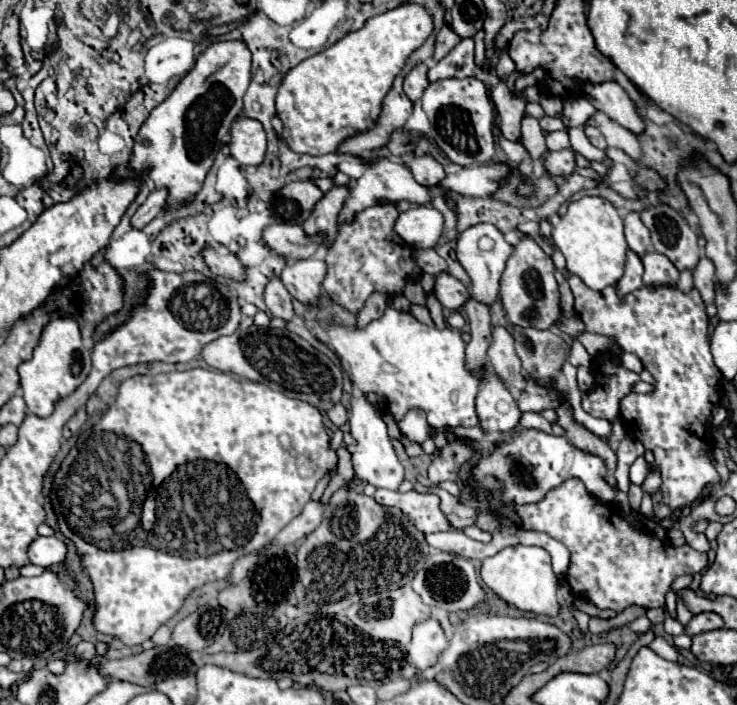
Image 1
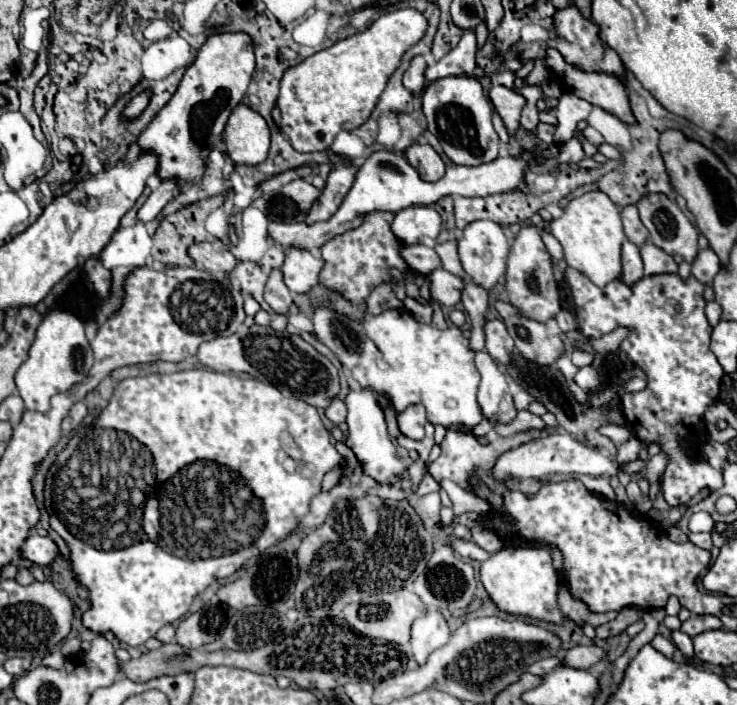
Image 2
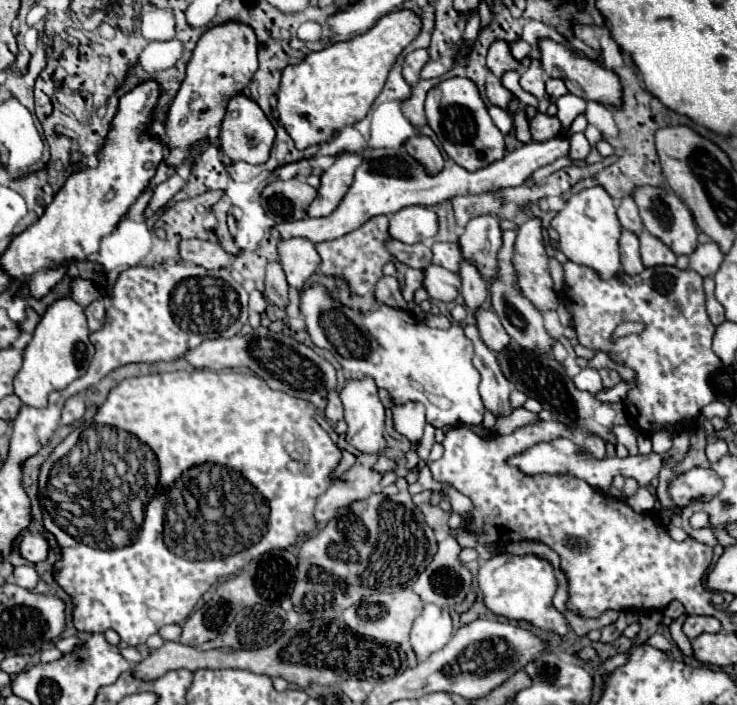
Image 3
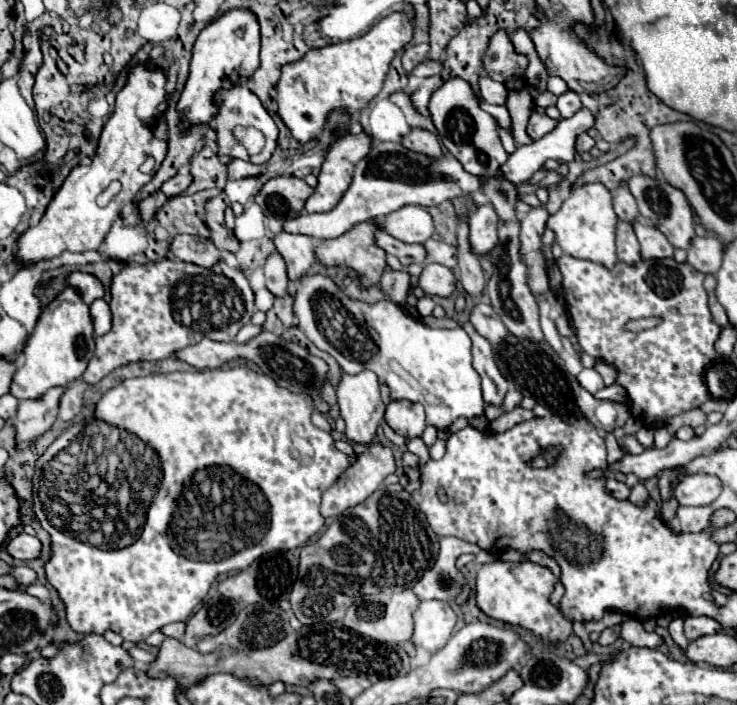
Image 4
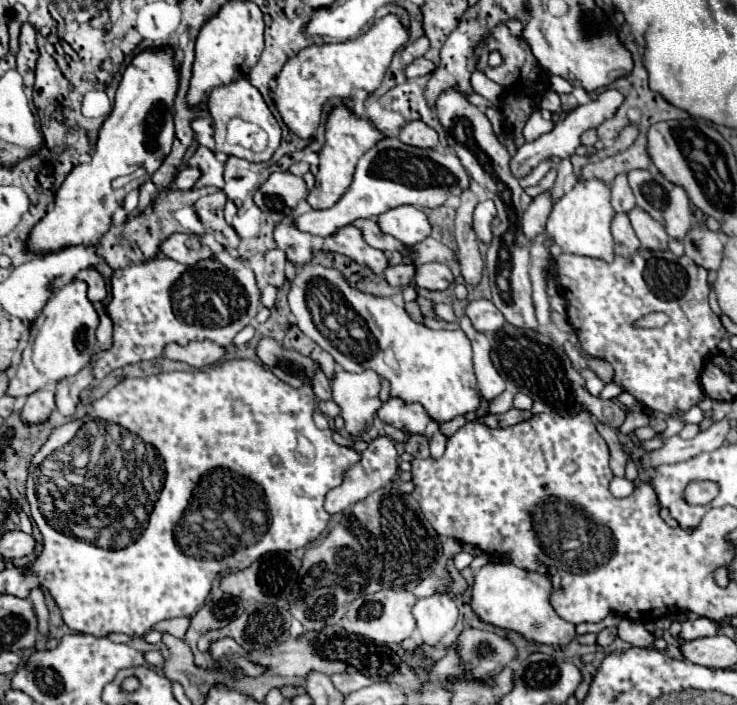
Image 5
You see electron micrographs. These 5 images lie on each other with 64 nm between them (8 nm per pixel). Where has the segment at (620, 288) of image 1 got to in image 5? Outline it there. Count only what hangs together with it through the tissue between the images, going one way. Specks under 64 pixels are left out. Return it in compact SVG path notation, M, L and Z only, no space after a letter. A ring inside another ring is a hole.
M616 214L614 222L612 222L612 236L616 242L618 256L630 258L640 248L640 240L636 238L634 228L632 228L628 216L624 216L624 214Z

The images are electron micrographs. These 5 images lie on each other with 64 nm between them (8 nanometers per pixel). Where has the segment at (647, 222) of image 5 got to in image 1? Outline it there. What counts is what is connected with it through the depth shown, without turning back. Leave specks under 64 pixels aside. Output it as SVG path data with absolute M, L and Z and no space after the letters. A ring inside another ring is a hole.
M648 252L648 256L644 256L642 262L644 262L644 284L646 286L650 286L650 288L658 288L658 286L674 288L678 284L680 272L666 256L660 256L658 252Z

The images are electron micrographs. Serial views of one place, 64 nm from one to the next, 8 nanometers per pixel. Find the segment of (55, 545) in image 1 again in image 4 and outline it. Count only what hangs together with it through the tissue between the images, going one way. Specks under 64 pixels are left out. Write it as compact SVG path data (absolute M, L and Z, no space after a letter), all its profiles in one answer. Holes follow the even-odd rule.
M22 532L8 542L8 552L20 560L34 560L34 558L40 558L42 542L36 536Z

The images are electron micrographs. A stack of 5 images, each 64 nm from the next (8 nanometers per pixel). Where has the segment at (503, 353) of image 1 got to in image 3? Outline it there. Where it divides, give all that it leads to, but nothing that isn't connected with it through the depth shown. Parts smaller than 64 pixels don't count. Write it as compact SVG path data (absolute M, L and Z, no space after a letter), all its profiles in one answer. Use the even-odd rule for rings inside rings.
M480 308L480 312L476 312L476 326L480 330L480 338L482 342L492 350L492 352L502 352L512 340L506 334L504 326L500 324L500 318L486 308Z

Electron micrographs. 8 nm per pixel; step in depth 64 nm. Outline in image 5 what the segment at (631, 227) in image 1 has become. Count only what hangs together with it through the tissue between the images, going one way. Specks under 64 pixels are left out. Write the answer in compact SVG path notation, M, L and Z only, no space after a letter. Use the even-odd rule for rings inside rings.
M616 176L616 180L612 182L612 208L616 212L628 214L634 206L636 206L636 202L634 202L626 176Z

